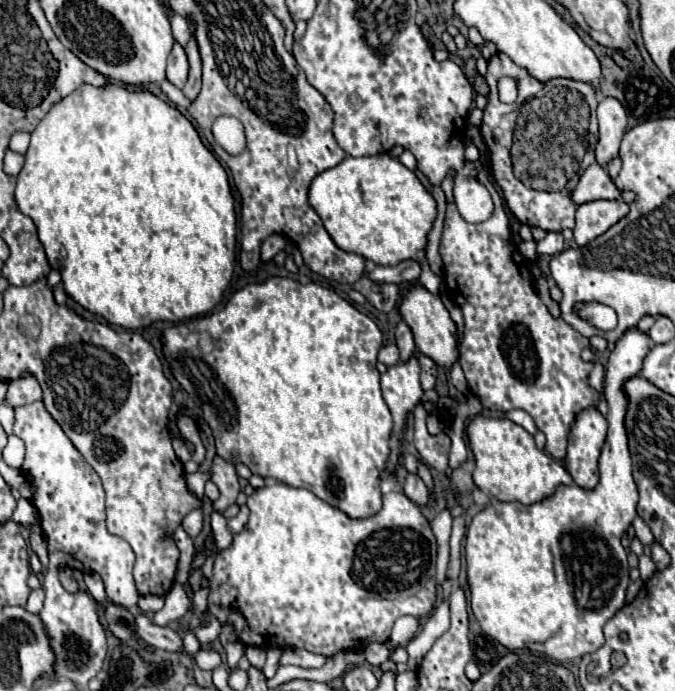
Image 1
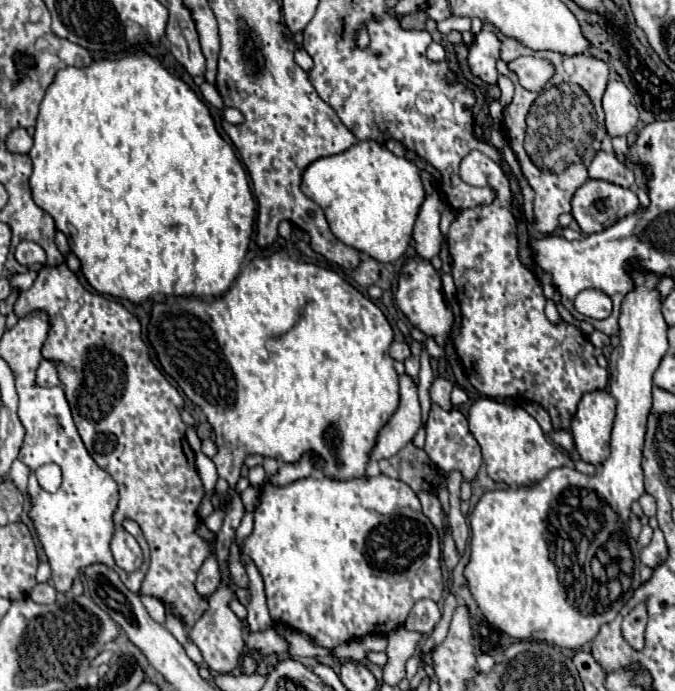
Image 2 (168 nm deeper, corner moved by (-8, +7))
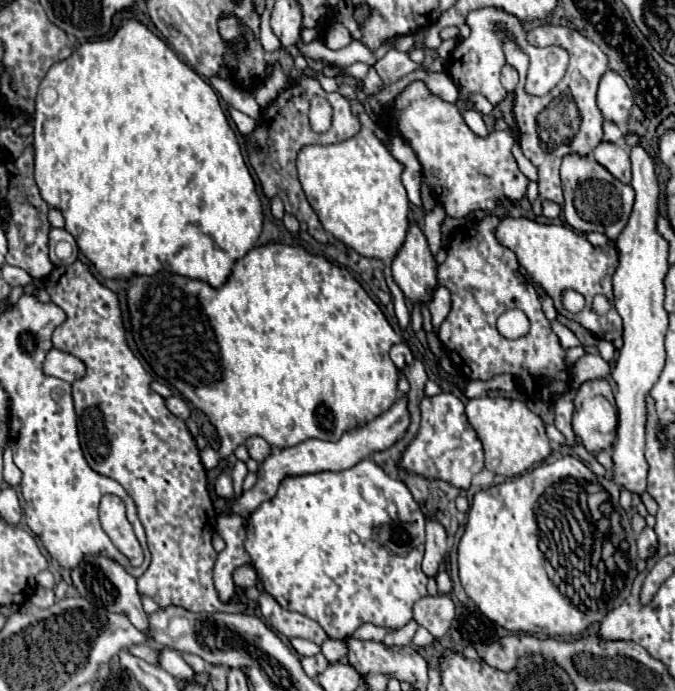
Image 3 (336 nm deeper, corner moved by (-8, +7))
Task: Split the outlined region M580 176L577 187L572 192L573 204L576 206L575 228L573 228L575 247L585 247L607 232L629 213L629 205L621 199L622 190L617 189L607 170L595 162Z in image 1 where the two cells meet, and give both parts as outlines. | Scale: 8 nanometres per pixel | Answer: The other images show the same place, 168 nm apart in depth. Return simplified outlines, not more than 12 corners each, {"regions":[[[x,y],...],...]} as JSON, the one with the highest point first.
{"regions":[[[595,162],[572,192],[575,206],[621,198],[607,170]],[[621,198],[576,206],[573,245],[585,247],[629,211]]]}

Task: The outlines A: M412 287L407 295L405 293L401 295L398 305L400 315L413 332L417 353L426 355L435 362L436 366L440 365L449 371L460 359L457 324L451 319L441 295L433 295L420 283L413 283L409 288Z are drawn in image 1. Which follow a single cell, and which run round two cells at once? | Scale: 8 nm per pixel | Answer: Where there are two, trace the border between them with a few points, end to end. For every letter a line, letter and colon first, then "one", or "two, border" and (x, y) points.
A: one

